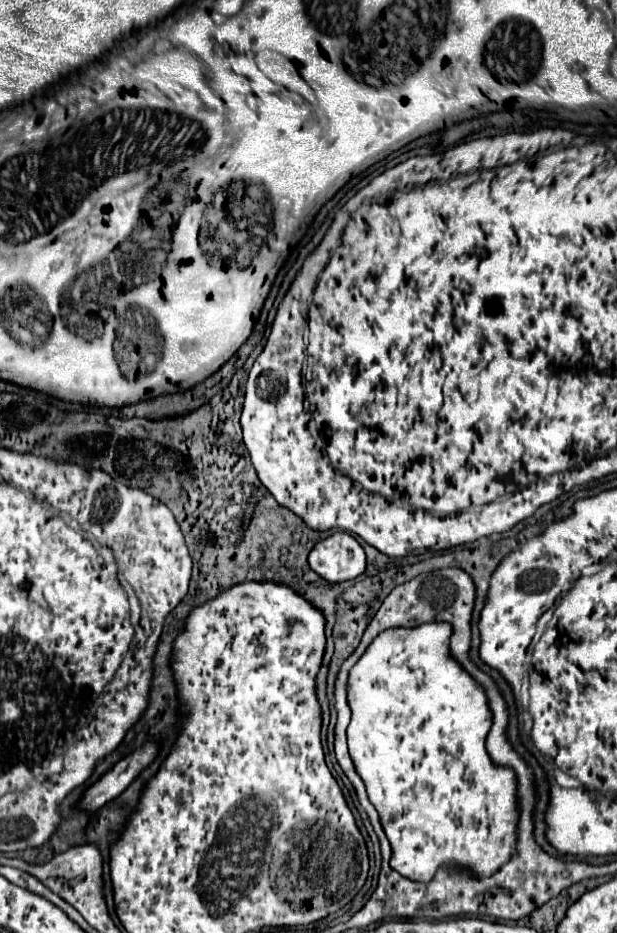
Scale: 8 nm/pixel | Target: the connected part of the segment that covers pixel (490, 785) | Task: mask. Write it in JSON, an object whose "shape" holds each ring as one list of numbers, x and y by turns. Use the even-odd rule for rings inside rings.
{"shape":[[427,622,427,624,415,626,413,630,385,630,369,644,365,654,349,672,349,708,351,708,351,724,347,728,349,754,353,758,357,774,361,776,367,788,369,802,379,812,381,826,391,842,391,850,393,850,391,862,389,862,391,868,401,872,405,878,411,878,417,882,431,882,437,870,443,866,467,870,473,878,481,880,481,878,493,876,497,870,501,870,501,866,511,862,513,854,517,854,517,822,519,822,517,774,513,772,513,768,497,766,485,750,485,738,489,732,489,722,493,718,493,712,489,708,485,688,469,672,465,672,459,666,459,662,449,654,451,634,453,634,453,626,449,626,447,622],[467,710,479,710,479,712,473,718,473,714,469,714]]}

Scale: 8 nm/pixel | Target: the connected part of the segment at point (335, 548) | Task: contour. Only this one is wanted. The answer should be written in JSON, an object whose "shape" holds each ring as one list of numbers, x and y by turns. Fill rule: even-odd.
{"shape":[[335,532,315,544,309,566,327,582,353,580,365,572,365,552,351,534]]}

